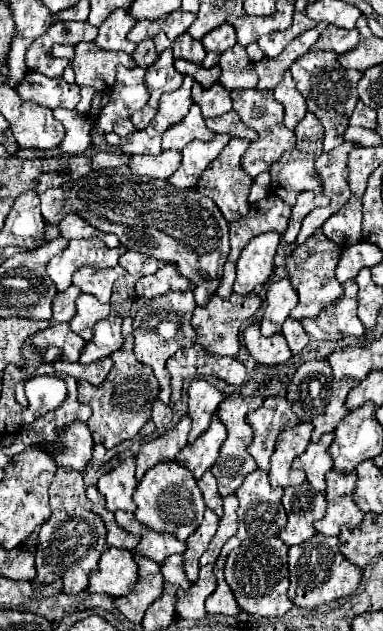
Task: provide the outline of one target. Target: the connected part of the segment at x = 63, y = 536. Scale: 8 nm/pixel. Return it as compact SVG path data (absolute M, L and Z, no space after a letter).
M58 468L56 470L56 476L50 484L50 508L52 508L52 516L50 516L50 520L46 520L42 524L40 534L38 534L38 546L36 546L36 570L38 570L38 574L36 574L36 580L40 584L52 584L56 578L62 578L64 592L78 594L78 592L88 588L90 572L98 568L100 556L108 550L106 528L104 528L102 518L92 512L92 502L84 494L82 474L76 472L74 468Z

